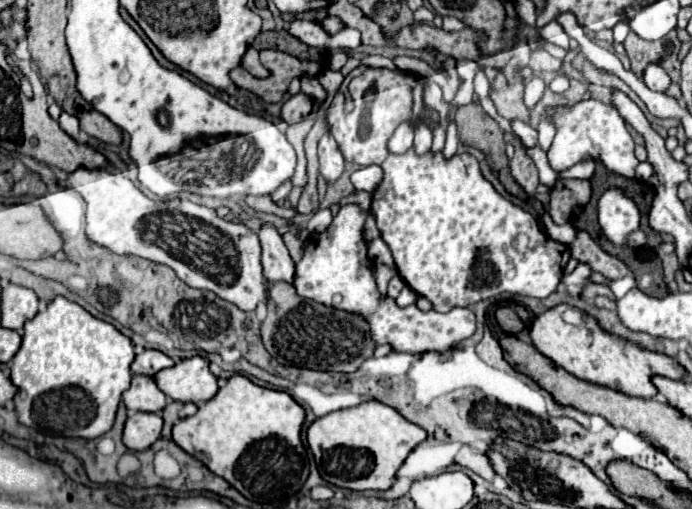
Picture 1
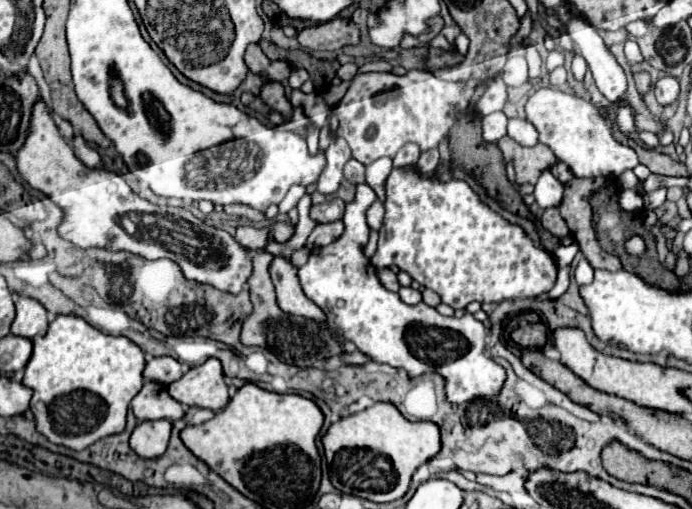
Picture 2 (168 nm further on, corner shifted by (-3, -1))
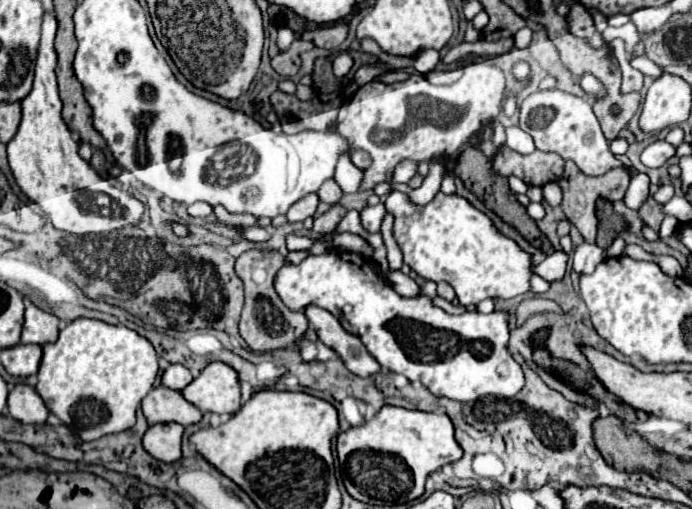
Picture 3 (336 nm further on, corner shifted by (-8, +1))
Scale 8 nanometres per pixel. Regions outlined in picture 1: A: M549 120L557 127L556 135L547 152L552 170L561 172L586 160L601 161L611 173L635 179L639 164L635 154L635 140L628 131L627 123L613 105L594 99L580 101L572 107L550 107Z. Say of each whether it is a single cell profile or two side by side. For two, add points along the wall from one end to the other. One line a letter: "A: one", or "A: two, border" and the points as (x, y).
A: one

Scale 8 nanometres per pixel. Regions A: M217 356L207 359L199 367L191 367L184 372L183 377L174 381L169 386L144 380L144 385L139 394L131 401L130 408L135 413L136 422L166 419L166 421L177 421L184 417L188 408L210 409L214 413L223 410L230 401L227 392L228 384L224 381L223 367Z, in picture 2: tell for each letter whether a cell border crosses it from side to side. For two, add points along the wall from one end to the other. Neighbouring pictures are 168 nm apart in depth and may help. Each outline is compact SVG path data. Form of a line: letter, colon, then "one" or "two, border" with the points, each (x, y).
A: two, border (167, 386), (167, 391), (187, 408)

